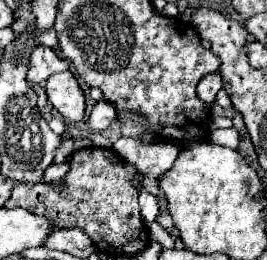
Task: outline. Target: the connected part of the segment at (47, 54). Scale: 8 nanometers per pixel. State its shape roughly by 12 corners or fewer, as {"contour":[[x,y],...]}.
{"contour":[[38,46],[30,56],[26,80],[42,84],[70,64],[52,48]]}

